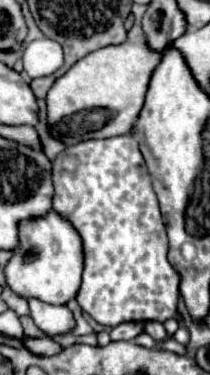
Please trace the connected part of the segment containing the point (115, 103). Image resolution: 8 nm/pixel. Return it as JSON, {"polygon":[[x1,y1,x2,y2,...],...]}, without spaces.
{"polygon":[[147,41,101,47,77,61,63,77,55,81,47,95,49,127,57,139,75,145,87,139,105,139,125,135,133,129,143,107,151,73,165,51,155,51]]}

